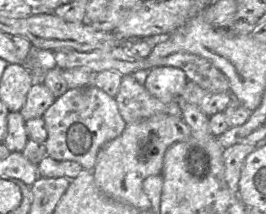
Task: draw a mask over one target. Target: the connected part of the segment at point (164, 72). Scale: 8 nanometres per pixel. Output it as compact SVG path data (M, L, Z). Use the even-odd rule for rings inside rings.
M170 66L154 67L148 71L144 86L163 103L179 99L188 80L183 70Z

